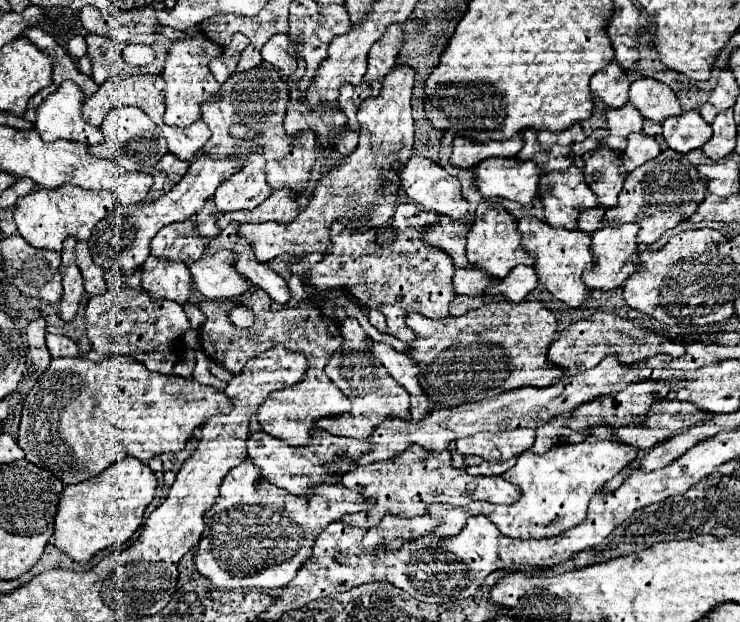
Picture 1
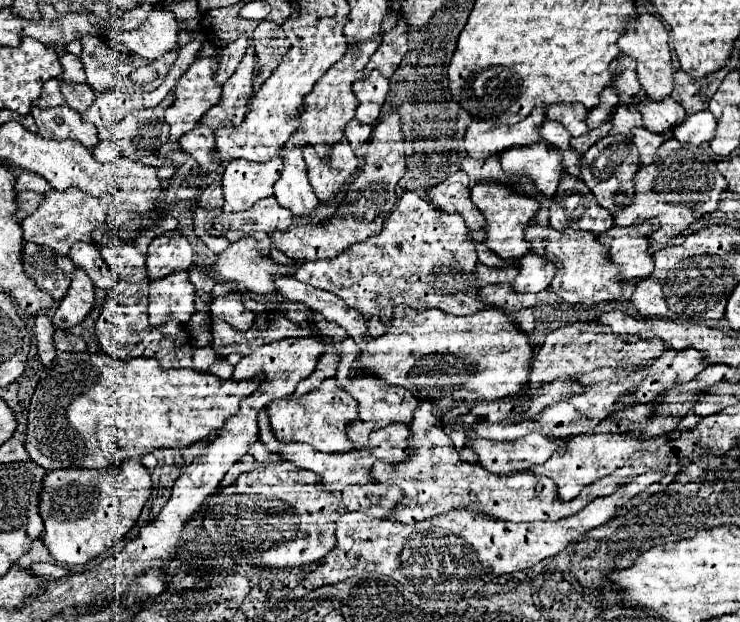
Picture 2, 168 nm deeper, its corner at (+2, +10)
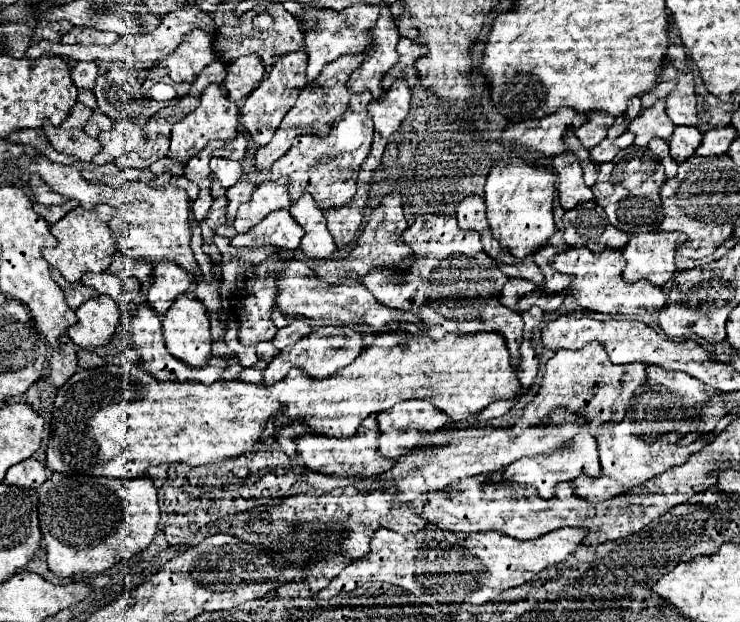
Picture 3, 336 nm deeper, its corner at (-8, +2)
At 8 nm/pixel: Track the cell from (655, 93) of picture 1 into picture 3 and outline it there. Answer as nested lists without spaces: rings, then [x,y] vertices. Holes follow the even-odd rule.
[[[676,127],[668,143],[670,155],[676,163],[682,163],[696,153],[700,143],[702,143],[702,133],[696,127]]]

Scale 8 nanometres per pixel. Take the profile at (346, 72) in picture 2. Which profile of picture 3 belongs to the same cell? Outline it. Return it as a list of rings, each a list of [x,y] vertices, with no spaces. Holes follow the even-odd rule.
[[[370,93],[352,95],[346,113],[336,121],[336,125],[332,127],[330,135],[326,139],[318,139],[314,135],[296,137],[292,147],[288,149],[288,153],[272,165],[270,179],[272,181],[282,179],[282,177],[286,179],[288,197],[290,197],[292,205],[302,197],[302,193],[310,193],[314,197],[318,209],[322,209],[322,211],[332,209],[332,207],[334,209],[346,207],[352,201],[352,197],[356,193],[356,177],[358,177],[360,165],[364,163],[364,159],[370,153],[372,135],[374,135],[372,117],[368,115],[370,99],[372,99]],[[320,157],[332,157],[332,159],[328,163],[318,163]]]

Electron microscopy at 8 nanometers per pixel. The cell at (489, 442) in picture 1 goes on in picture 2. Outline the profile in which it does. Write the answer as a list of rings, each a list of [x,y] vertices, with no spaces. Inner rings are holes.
[[[528,433],[514,441],[468,439],[466,447],[480,457],[482,467],[490,473],[512,473],[544,463],[556,449],[564,449],[564,443],[542,433]]]

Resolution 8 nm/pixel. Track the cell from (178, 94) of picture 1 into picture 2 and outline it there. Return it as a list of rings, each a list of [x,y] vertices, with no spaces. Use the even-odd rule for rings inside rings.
[[[196,57],[194,63],[188,67],[188,71],[176,81],[174,87],[174,103],[164,111],[164,121],[170,125],[170,139],[176,141],[180,139],[184,133],[188,133],[190,129],[196,127],[196,123],[202,119],[202,115],[220,101],[220,93],[222,87],[214,81],[214,73],[216,73],[216,65],[218,65],[218,57]]]

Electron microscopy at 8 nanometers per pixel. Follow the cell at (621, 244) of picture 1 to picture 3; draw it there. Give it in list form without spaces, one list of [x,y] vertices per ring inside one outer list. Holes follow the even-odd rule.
[[[636,233],[630,237],[622,255],[626,259],[624,279],[628,283],[646,279],[652,285],[662,287],[668,283],[676,269],[674,253],[680,243],[686,241],[684,233]]]

